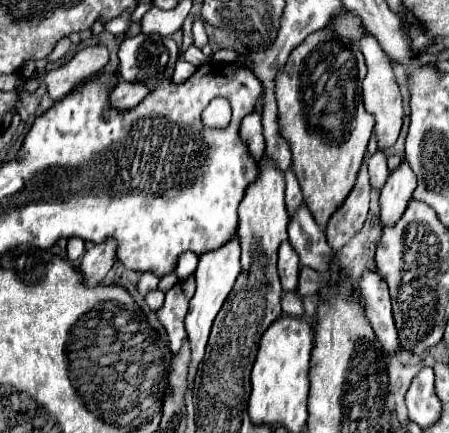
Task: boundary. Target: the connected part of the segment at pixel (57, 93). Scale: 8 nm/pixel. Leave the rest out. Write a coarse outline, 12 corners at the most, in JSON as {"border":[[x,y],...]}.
{"border":[[86,46],[74,58],[42,74],[58,102],[78,82],[108,64],[108,48]]}

